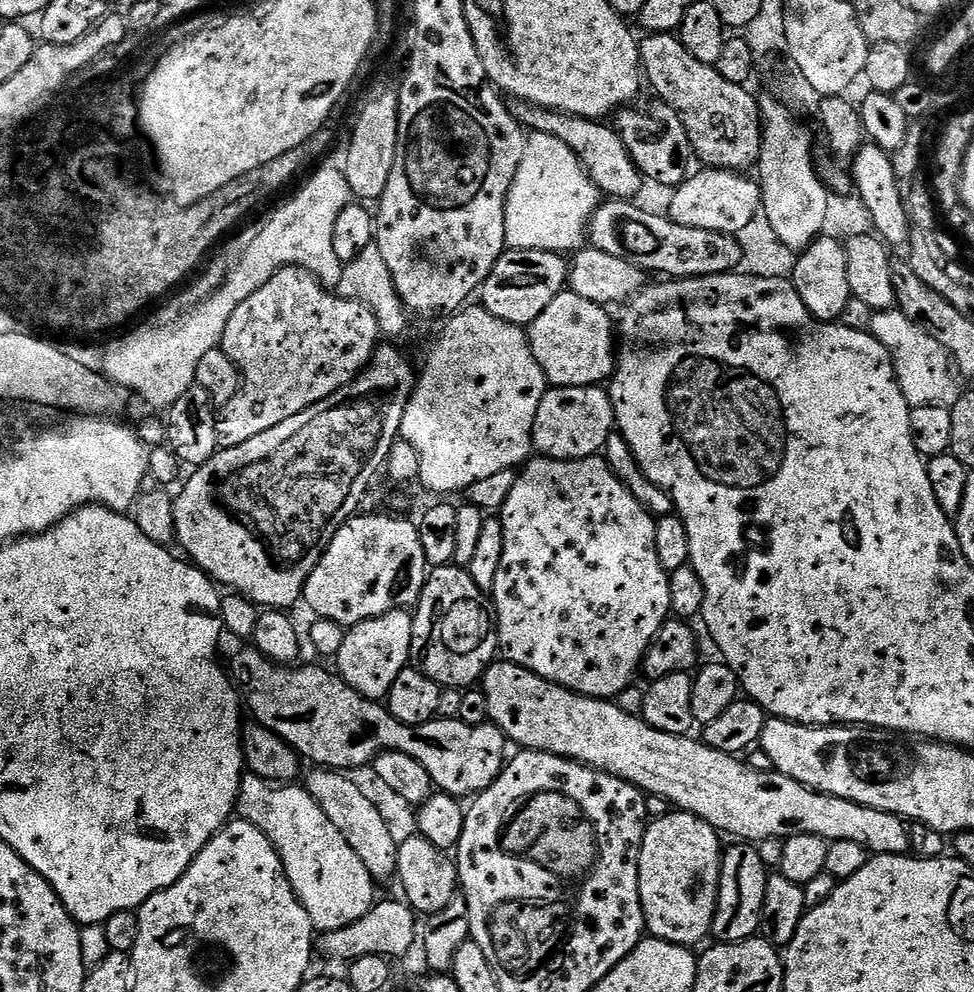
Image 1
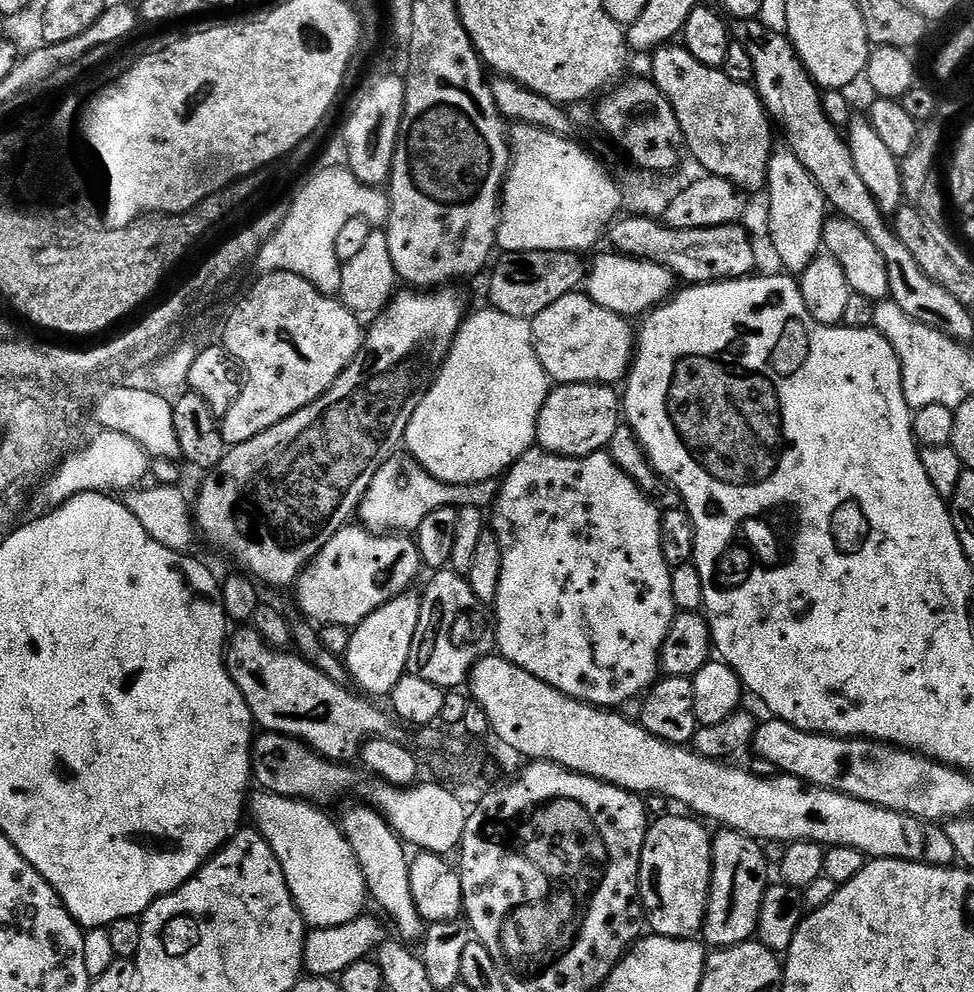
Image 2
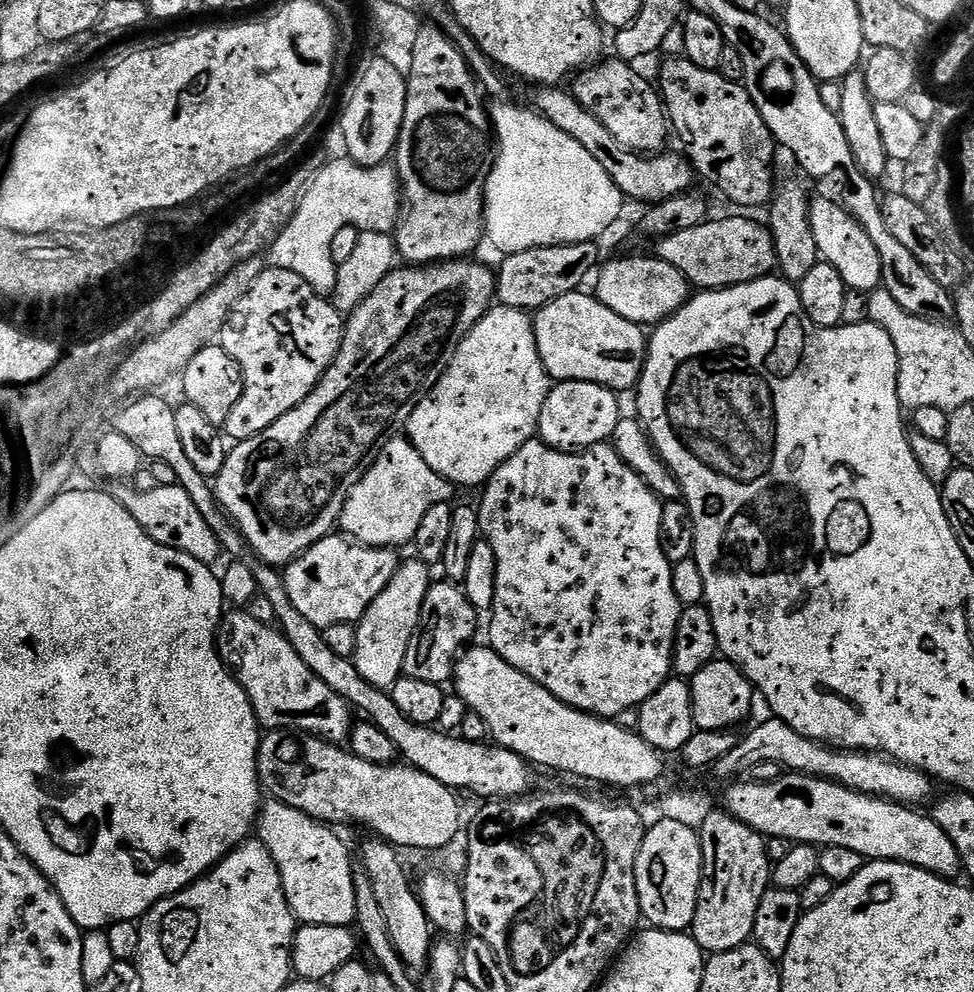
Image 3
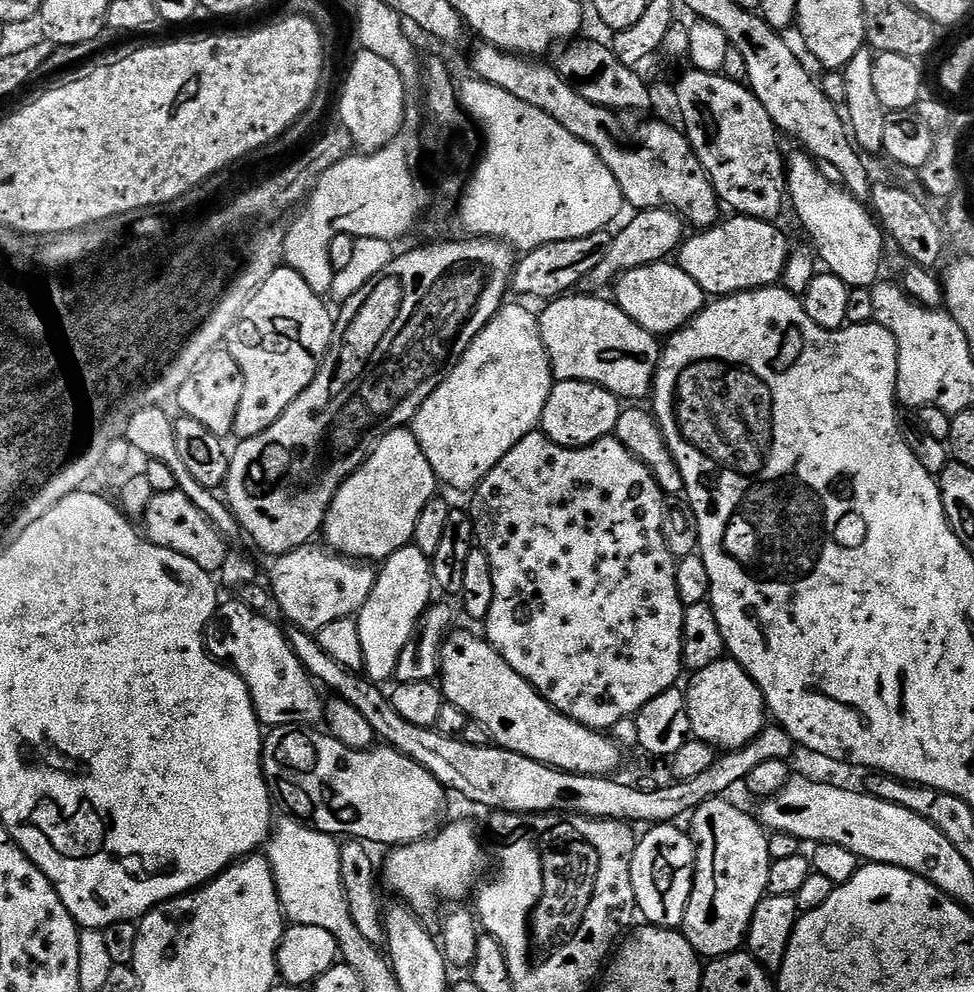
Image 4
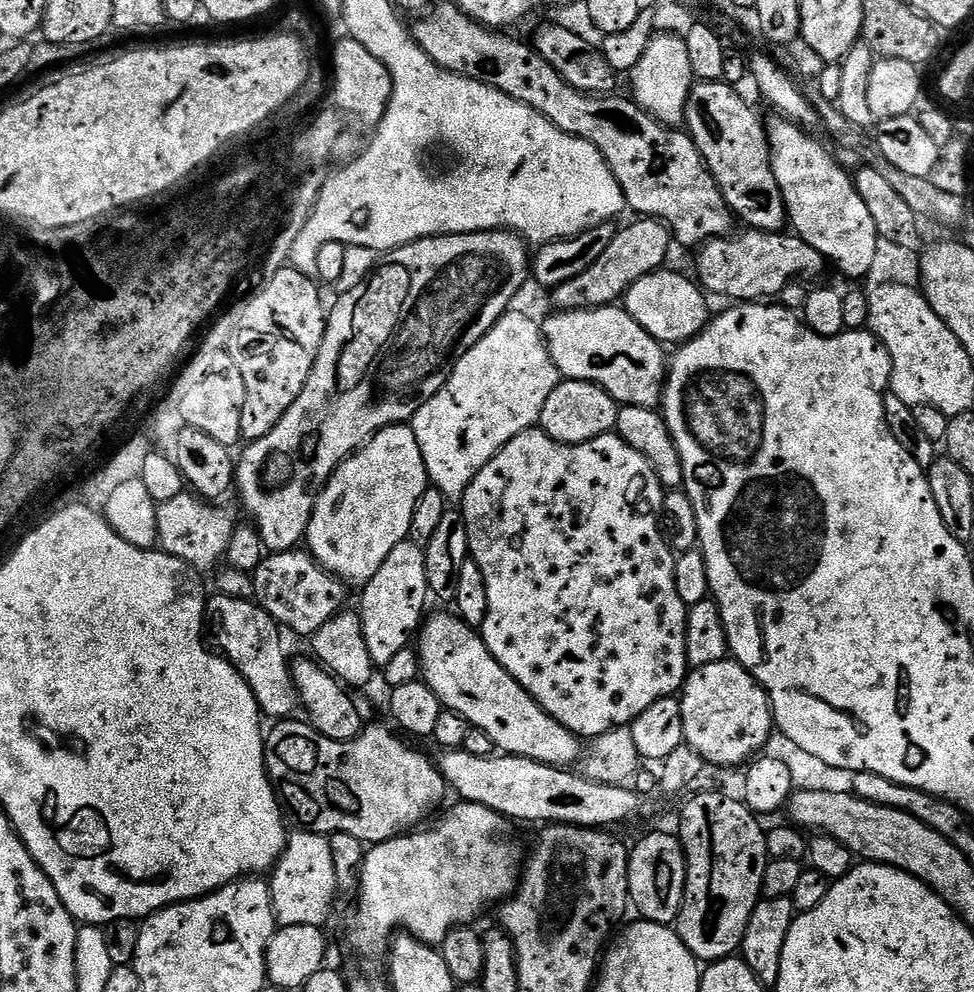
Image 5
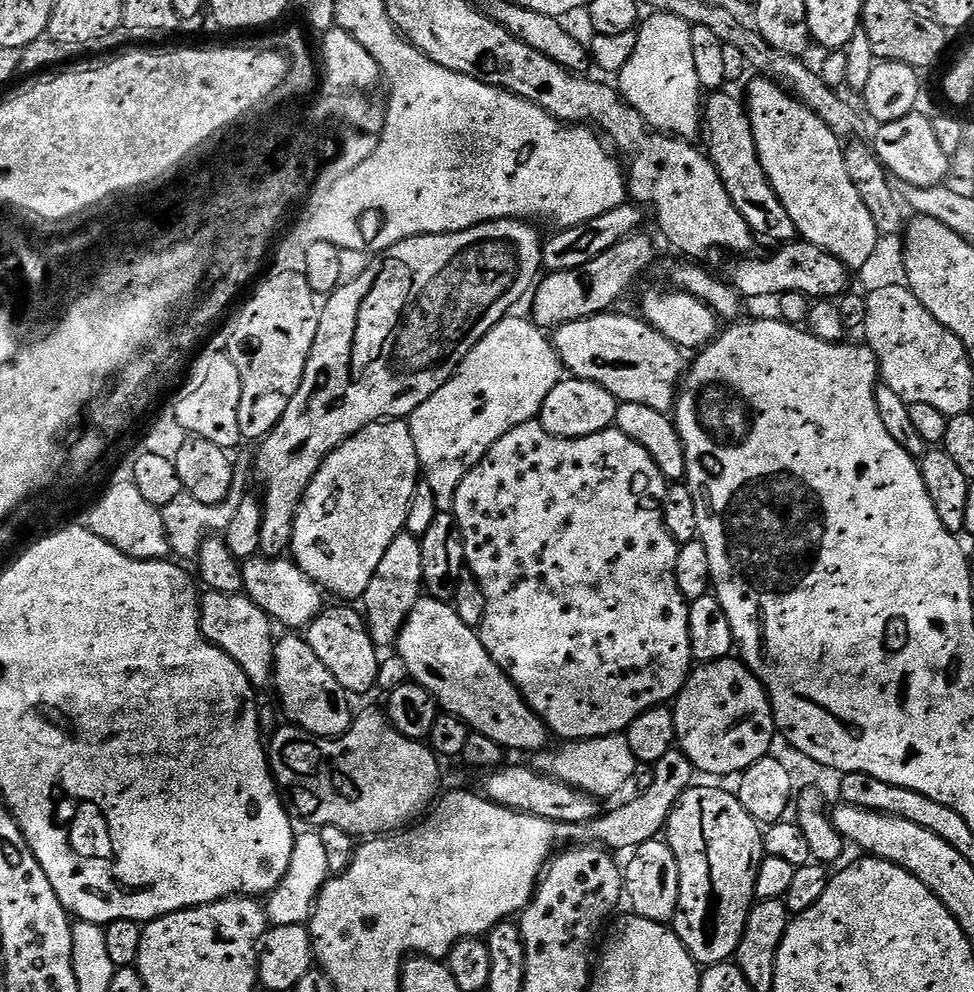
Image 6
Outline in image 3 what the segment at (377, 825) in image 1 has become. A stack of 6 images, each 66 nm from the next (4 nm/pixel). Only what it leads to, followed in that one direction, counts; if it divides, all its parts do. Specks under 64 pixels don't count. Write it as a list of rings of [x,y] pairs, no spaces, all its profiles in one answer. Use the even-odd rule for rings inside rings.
[[[368,839],[372,840],[366,841],[361,846],[358,860],[366,870],[366,874],[370,874],[370,882],[374,886],[378,907],[386,917],[386,926],[390,930],[390,942],[394,942],[394,950],[398,950],[398,954],[408,968],[427,969],[434,943],[434,929],[432,923],[426,918],[426,910],[422,906],[413,881],[412,884],[408,881],[408,872],[400,861],[401,853],[387,840]]]

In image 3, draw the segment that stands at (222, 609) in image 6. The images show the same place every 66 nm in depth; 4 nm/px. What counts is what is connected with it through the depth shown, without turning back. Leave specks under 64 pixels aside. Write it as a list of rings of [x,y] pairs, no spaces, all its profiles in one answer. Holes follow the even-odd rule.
[[[228,610],[223,613],[220,629],[216,632],[216,649],[220,652],[220,661],[227,666],[234,679],[246,690],[252,703],[256,719],[268,730],[283,730],[286,732],[299,732],[306,736],[319,736],[329,742],[344,742],[349,739],[354,727],[353,709],[302,658],[298,658],[294,646],[286,642],[279,627],[258,622],[246,610]]]

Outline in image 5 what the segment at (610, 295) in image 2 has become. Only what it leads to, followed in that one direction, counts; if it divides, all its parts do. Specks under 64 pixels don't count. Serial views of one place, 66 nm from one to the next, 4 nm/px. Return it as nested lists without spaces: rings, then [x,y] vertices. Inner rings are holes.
[[[670,268],[651,272],[628,288],[624,295],[624,309],[660,343],[666,346],[687,343],[705,328],[712,317],[707,295],[692,278],[691,280]]]

